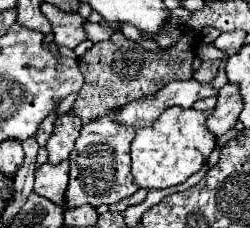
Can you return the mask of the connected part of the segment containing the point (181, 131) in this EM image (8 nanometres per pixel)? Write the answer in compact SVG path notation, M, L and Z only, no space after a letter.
M172 106L164 110L150 128L138 128L132 140L132 176L138 188L168 188L186 182L194 172L198 172L216 140L206 130L208 112L198 112L194 108Z

